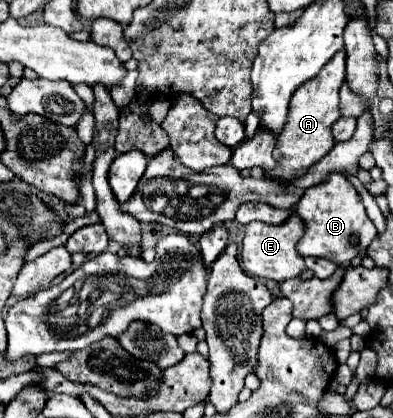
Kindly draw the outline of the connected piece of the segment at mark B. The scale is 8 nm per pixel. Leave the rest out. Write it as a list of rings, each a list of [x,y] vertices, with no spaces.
[[[330,174],[326,182],[308,188],[294,210],[306,222],[306,232],[298,242],[298,252],[302,256],[326,258],[342,266],[354,256],[366,252],[370,242],[376,238],[376,228],[364,210],[360,194],[342,174]]]

